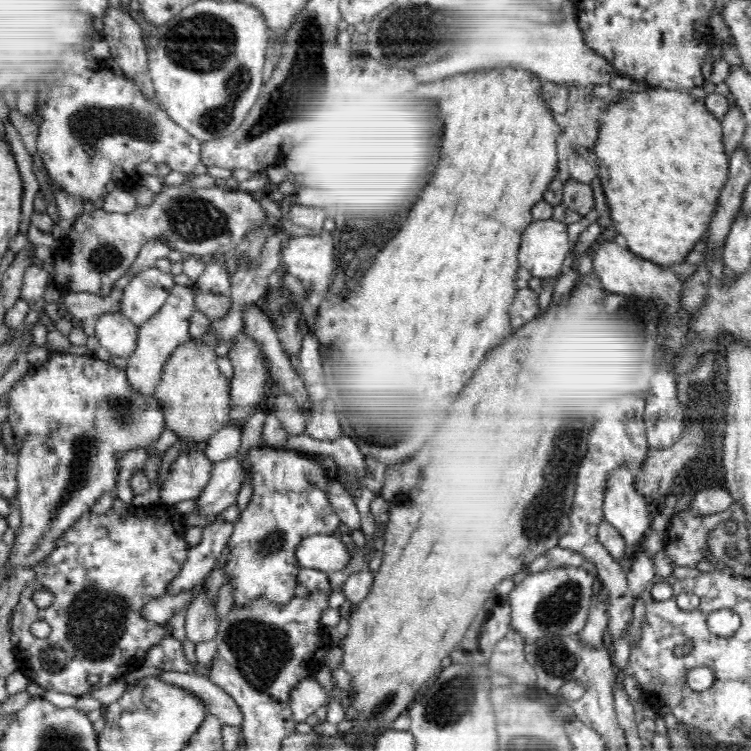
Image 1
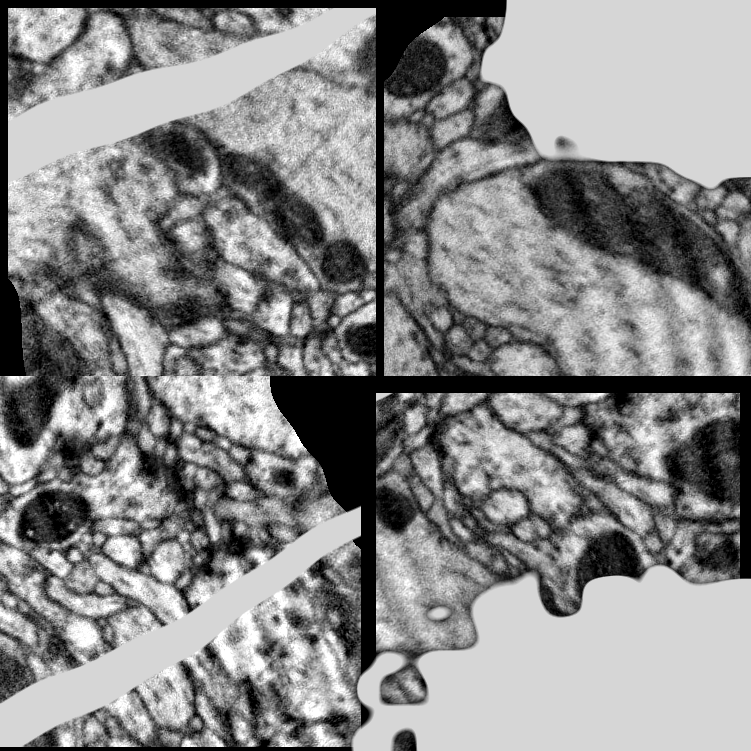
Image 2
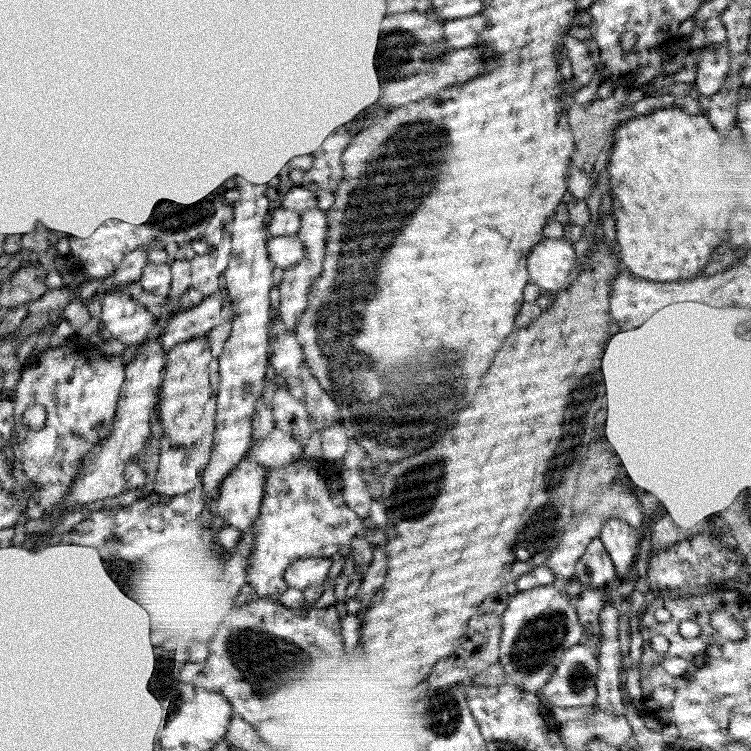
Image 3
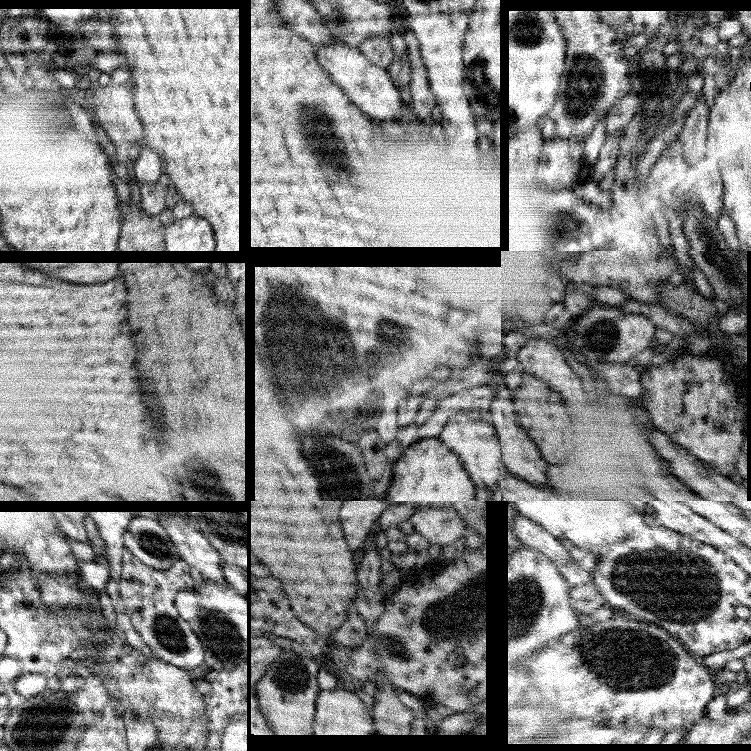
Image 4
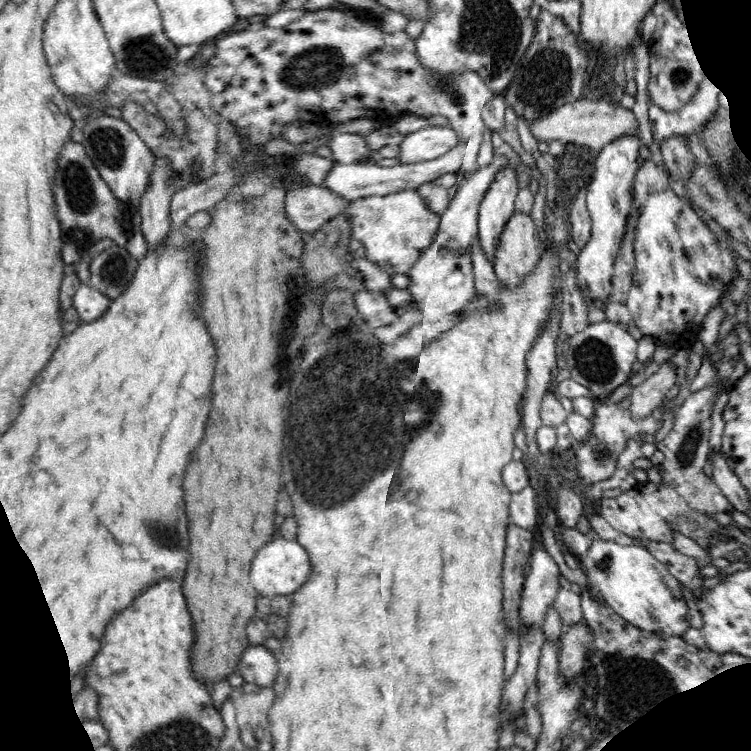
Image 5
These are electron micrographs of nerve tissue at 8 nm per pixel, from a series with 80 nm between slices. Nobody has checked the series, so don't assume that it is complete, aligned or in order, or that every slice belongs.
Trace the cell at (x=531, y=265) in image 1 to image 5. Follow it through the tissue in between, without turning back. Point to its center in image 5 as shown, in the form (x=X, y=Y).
(x=280, y=569)

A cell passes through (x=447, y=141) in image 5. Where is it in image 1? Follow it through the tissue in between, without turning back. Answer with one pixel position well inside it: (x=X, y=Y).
(x=326, y=553)

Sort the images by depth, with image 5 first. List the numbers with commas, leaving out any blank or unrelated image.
5, 4, 3, 2, 1

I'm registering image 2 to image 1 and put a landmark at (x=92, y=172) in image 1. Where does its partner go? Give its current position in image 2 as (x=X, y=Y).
(x=96, y=428)

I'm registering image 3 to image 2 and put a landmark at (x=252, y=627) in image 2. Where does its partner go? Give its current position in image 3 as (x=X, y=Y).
(x=75, y=400)

